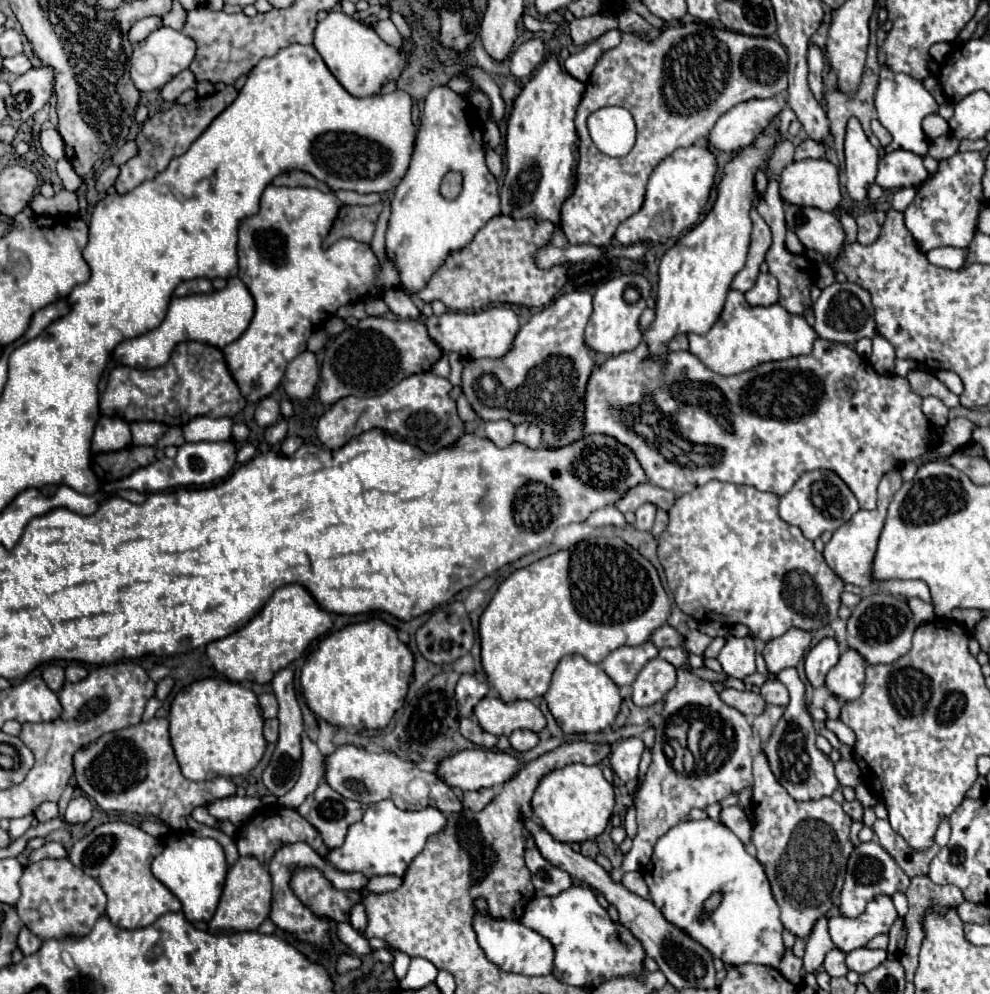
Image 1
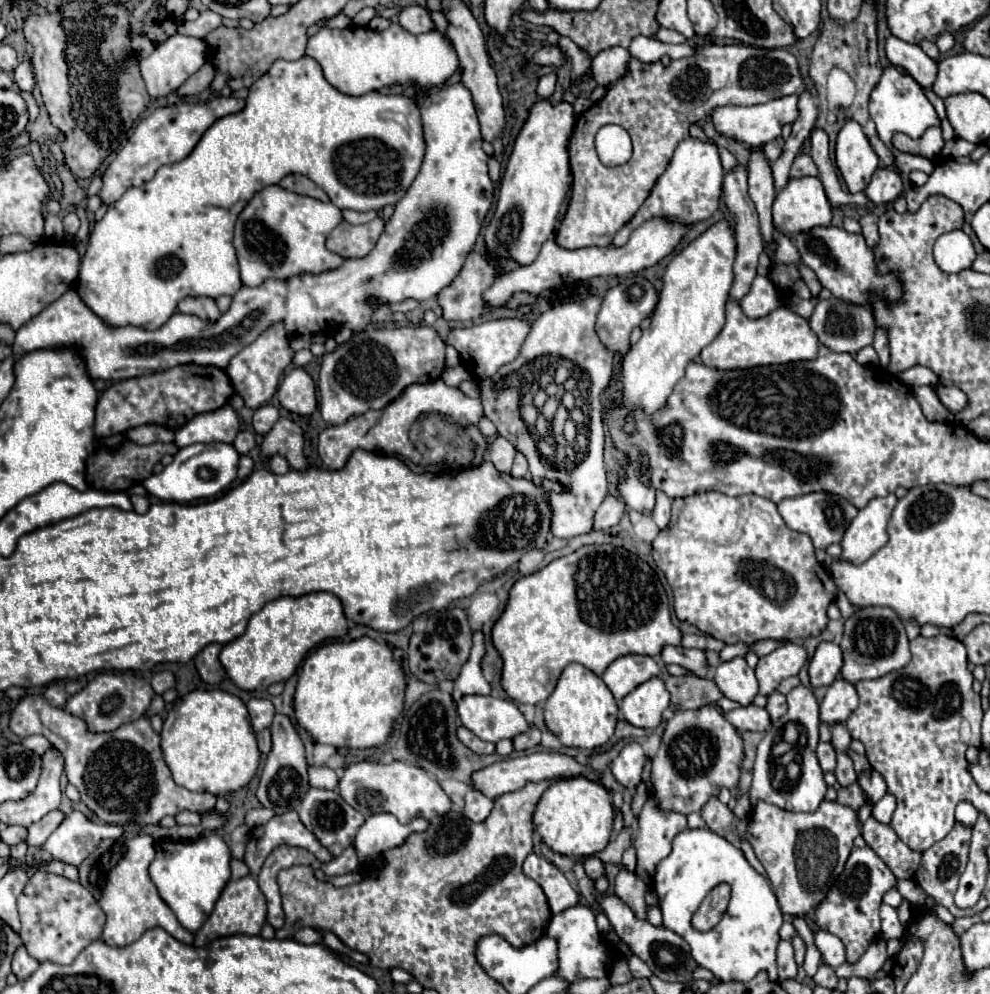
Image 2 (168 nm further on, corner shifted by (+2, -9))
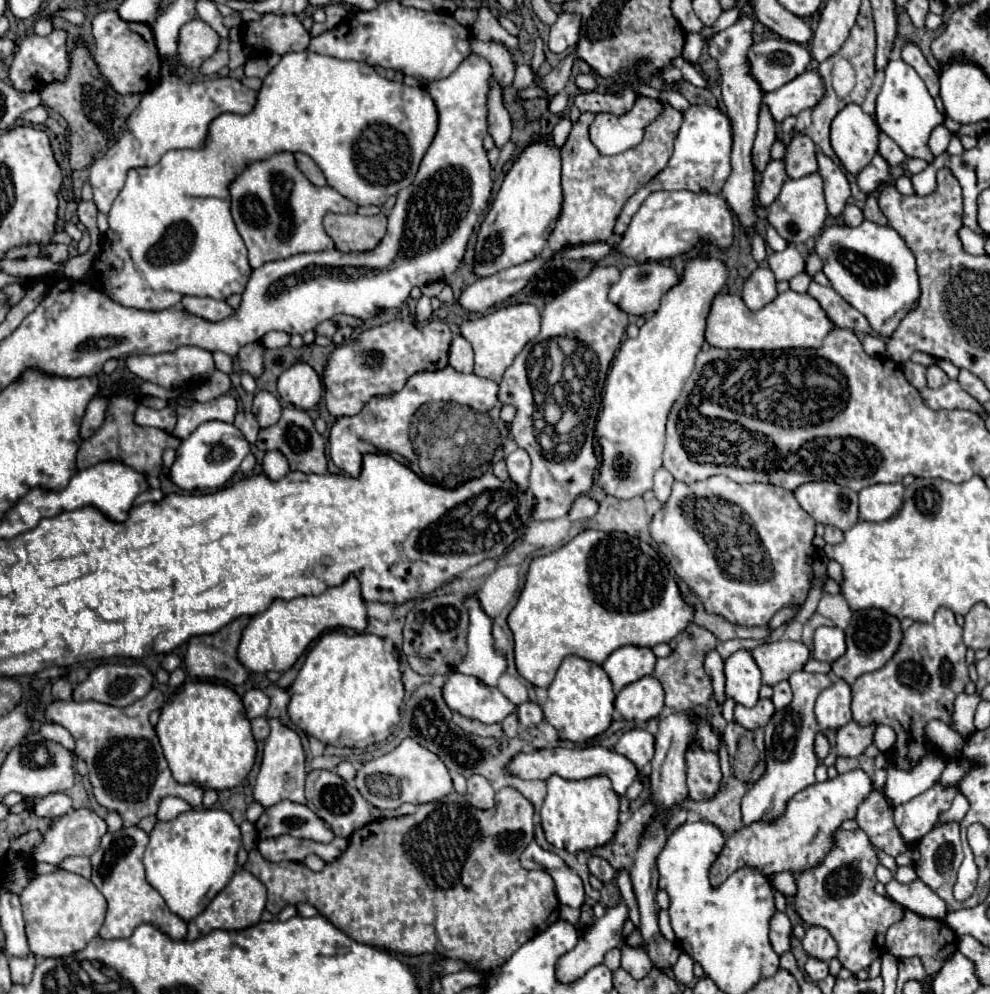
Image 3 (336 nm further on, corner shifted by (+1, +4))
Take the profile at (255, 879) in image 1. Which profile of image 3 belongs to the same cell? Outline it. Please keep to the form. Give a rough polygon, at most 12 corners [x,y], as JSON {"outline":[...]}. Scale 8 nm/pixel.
{"outline":[[237,870],[195,920],[187,940],[261,920],[265,884]]}

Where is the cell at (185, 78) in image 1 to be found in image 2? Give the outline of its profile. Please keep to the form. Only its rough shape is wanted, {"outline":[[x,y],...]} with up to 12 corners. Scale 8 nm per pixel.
{"outline":[[206,63],[178,89],[186,97],[198,95],[212,83],[214,67]]}

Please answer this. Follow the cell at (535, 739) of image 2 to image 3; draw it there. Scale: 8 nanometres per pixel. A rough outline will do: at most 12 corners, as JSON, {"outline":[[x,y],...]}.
{"outline":[[533,702],[519,704],[517,716],[525,728],[543,722],[543,710]]}

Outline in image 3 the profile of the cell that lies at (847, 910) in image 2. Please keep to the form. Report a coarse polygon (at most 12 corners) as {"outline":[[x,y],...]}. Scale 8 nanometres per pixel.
{"outline":[[863,830],[797,876],[797,914],[853,974],[883,954],[901,906],[875,892]]}

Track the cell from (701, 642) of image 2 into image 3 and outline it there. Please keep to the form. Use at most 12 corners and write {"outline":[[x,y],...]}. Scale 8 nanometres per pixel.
{"outline":[[697,624],[681,632],[677,650],[659,658],[653,676],[665,706],[687,712],[713,696],[695,650],[715,636]]}

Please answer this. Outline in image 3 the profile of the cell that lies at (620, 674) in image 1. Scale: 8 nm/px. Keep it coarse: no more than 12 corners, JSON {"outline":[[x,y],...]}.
{"outline":[[621,646],[603,662],[619,692],[647,674],[651,648]]}

